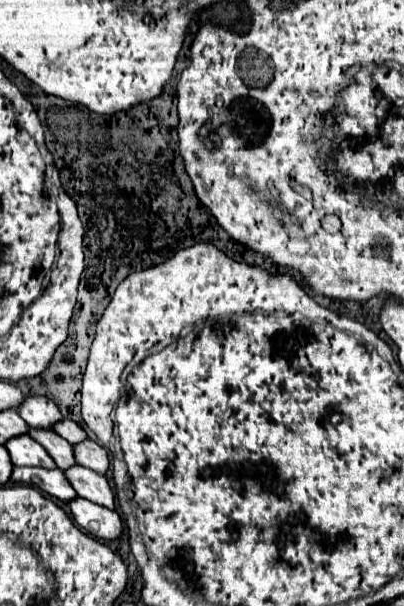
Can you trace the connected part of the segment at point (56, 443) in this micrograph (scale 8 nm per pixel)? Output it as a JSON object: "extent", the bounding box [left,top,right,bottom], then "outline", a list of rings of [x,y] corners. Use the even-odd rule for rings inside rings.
{"extent":[29,430,77,470],"outline":[[[31,430],[29,436],[35,438],[49,452],[49,456],[53,456],[57,468],[67,470],[67,468],[77,464],[73,446],[67,444],[67,440],[63,440],[57,432],[35,432],[35,430]]]}

